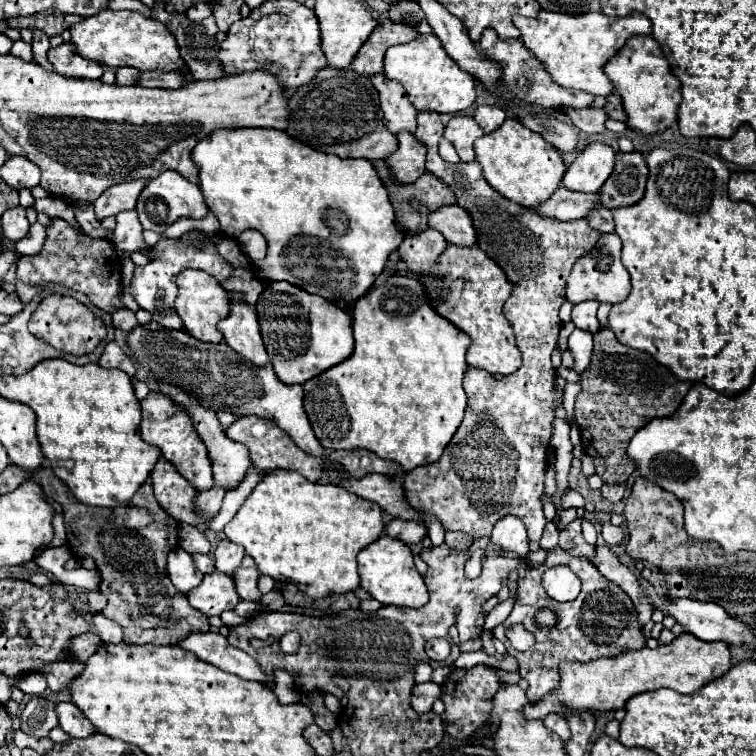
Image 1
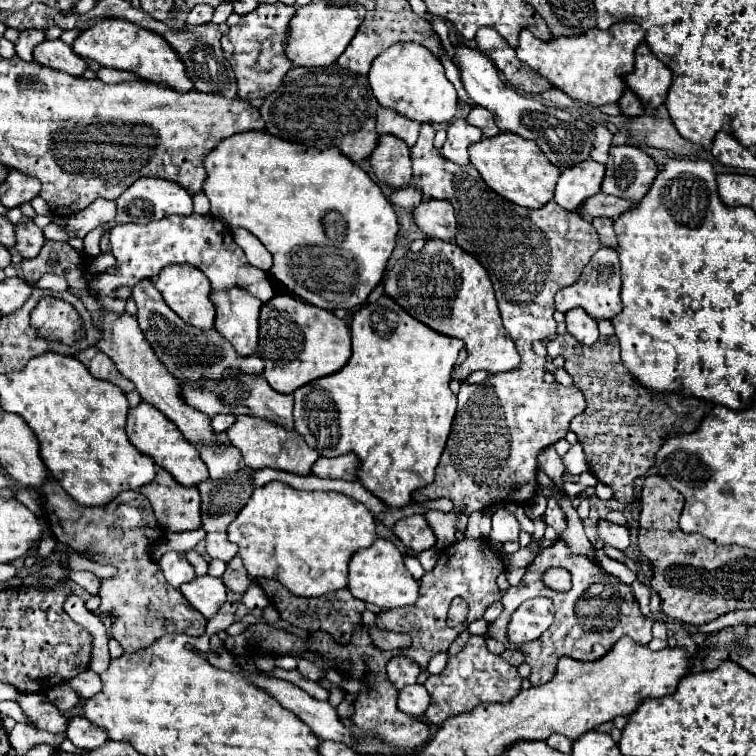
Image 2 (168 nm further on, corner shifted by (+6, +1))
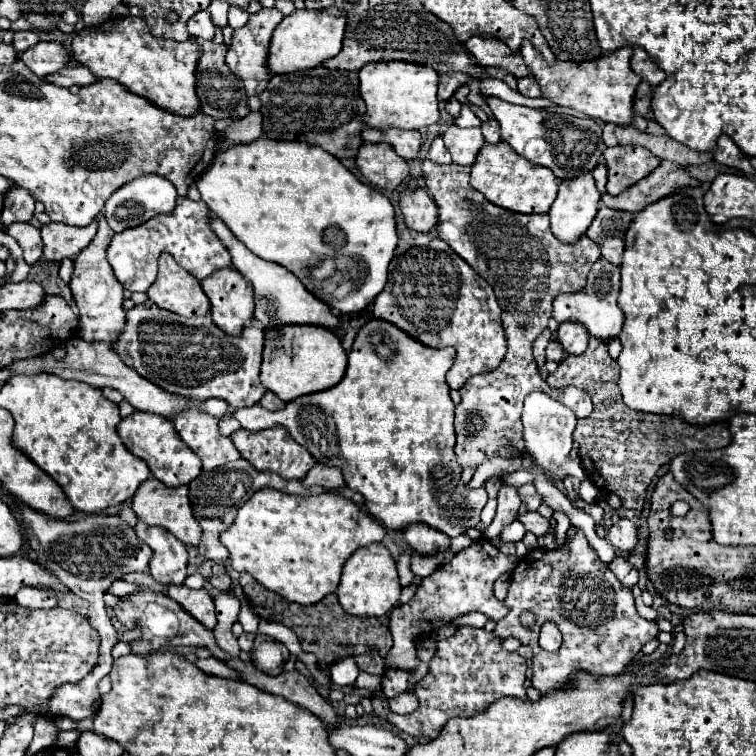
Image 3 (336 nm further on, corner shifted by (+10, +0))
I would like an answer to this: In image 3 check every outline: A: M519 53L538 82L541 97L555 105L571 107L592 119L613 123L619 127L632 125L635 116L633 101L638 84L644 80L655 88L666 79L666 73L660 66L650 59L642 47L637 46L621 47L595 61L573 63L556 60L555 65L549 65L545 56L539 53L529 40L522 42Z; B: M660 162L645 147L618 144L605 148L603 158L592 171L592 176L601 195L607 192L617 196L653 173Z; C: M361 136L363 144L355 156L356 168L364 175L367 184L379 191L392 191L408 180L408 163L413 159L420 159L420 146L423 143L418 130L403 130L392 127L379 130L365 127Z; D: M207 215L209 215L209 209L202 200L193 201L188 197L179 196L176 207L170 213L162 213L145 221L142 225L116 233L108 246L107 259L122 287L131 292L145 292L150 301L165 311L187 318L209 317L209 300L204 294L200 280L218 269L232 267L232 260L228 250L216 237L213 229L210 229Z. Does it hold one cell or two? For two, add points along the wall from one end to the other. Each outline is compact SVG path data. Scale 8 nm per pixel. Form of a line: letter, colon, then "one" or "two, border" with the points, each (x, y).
A: two, border (633, 46), (631, 48), (629, 66), (642, 79)
B: two, border (602, 158), (606, 169), (605, 189), (607, 191)
C: two, border (363, 143), (386, 142), (406, 162)
D: two, border (199, 280), (164, 251), (157, 261), (156, 276), (144, 291)

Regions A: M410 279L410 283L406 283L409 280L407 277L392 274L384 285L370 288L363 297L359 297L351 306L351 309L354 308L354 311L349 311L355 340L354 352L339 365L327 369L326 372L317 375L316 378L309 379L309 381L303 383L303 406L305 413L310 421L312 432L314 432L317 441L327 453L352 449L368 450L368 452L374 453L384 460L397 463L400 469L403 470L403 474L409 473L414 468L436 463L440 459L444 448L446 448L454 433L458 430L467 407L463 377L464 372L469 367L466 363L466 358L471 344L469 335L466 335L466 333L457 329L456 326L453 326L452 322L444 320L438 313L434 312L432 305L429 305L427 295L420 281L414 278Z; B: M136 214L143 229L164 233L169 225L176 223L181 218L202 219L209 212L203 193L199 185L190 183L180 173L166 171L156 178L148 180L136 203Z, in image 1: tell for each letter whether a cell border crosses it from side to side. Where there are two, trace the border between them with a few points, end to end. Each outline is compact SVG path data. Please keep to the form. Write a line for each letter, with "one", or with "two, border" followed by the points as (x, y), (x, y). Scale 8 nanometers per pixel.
A: one
B: one

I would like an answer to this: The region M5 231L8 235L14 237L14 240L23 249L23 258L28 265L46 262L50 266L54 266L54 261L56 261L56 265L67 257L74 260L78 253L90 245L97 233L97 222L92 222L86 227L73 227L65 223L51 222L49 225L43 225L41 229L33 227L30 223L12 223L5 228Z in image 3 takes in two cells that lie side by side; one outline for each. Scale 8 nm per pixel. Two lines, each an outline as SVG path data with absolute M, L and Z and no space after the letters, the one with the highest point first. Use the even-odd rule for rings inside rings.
M96 221L86 227L73 227L56 222L43 225L41 228L43 239L41 262L54 266L54 261L56 261L56 265L67 257L74 260L78 253L90 245L96 233Z
M12 223L5 228L5 231L8 235L14 237L14 240L23 249L23 258L28 265L41 262L43 255L41 229L33 227L30 223Z

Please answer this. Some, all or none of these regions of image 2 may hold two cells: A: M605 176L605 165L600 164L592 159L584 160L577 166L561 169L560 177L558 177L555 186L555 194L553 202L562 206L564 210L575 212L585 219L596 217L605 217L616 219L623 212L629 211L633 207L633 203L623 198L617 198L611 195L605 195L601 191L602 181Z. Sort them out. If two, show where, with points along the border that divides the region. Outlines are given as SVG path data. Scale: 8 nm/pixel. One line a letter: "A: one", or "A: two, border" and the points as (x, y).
A: two, border (600, 191), (598, 190), (591, 195), (577, 210)

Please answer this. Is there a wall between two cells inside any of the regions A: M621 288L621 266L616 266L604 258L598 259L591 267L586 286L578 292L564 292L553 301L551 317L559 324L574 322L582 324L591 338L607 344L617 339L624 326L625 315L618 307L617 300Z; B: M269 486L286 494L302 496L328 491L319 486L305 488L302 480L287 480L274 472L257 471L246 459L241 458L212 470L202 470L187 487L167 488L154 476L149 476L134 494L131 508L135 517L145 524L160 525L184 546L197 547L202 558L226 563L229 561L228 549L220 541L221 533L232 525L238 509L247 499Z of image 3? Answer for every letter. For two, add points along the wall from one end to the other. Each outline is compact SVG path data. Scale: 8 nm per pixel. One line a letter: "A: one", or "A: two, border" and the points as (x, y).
A: one
B: two, border (186, 487), (193, 517), (202, 532), (197, 548)

